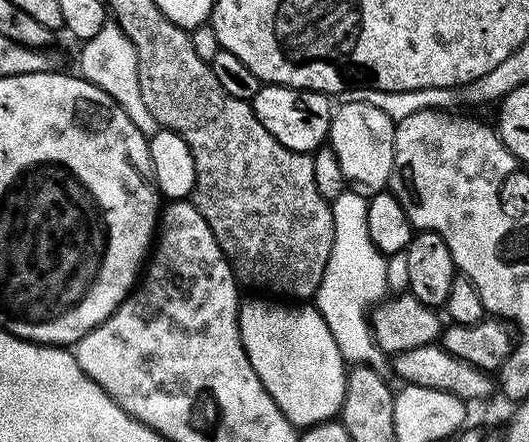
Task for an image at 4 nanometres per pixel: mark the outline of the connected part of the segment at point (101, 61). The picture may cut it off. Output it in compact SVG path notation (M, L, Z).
M107 21L92 39L83 42L81 48L79 74L86 81L104 90L126 112L128 119L136 123L136 127L143 135L148 139L153 137L160 126L152 116L152 111L148 111L143 96L140 95L139 65L135 45L128 39L123 29L115 21Z

